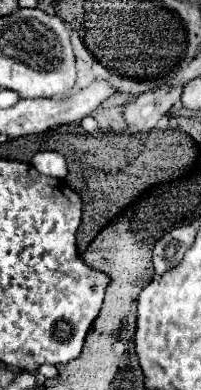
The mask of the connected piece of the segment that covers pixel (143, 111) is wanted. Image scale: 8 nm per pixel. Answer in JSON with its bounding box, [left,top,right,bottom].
[123,88,183,132]

